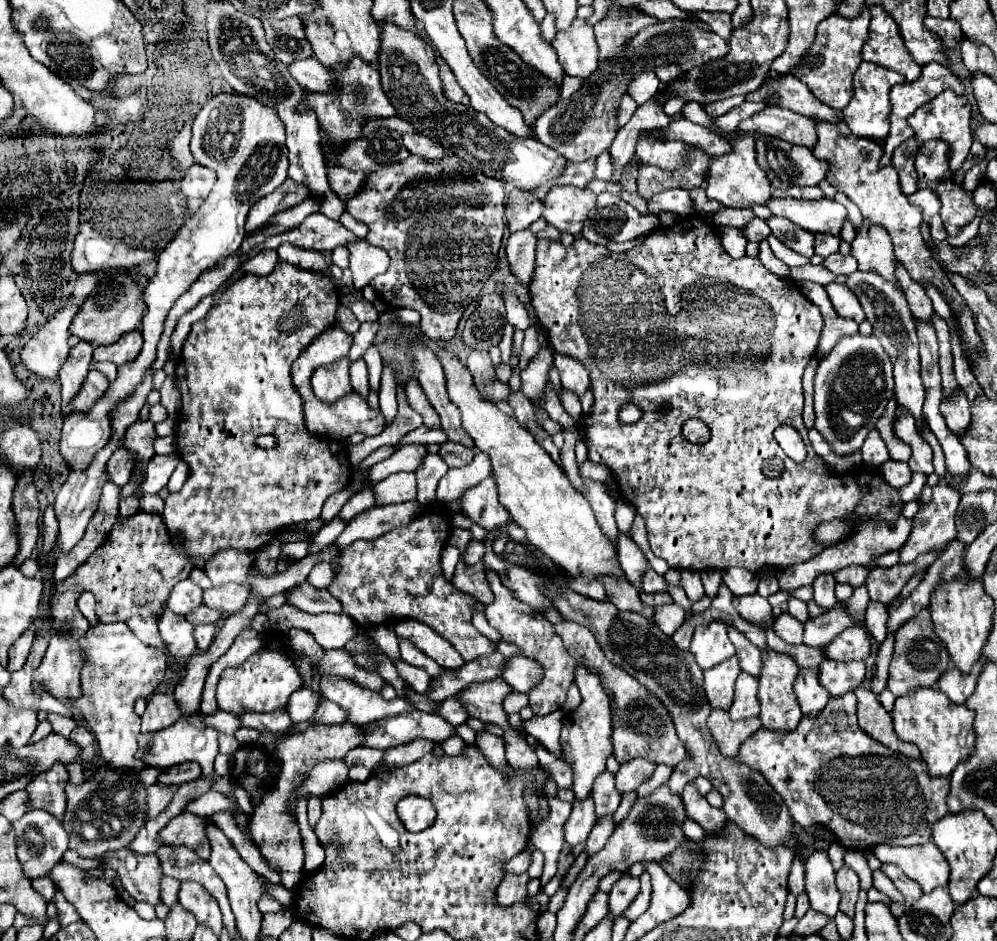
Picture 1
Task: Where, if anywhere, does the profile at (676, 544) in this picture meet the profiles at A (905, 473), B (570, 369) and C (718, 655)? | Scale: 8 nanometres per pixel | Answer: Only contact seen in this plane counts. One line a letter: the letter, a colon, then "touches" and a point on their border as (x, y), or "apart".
A: touches (886, 480)
B: touches (579, 362)
C: apart

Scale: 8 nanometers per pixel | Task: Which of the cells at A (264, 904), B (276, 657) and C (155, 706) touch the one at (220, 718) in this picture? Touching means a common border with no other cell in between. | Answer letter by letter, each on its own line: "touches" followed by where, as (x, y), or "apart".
A: apart
B: touches (227, 711)
C: apart

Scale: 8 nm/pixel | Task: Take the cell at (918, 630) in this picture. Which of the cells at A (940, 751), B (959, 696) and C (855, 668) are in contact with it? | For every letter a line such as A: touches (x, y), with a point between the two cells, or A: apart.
A: touches (916, 689)
B: touches (941, 675)
C: apart

